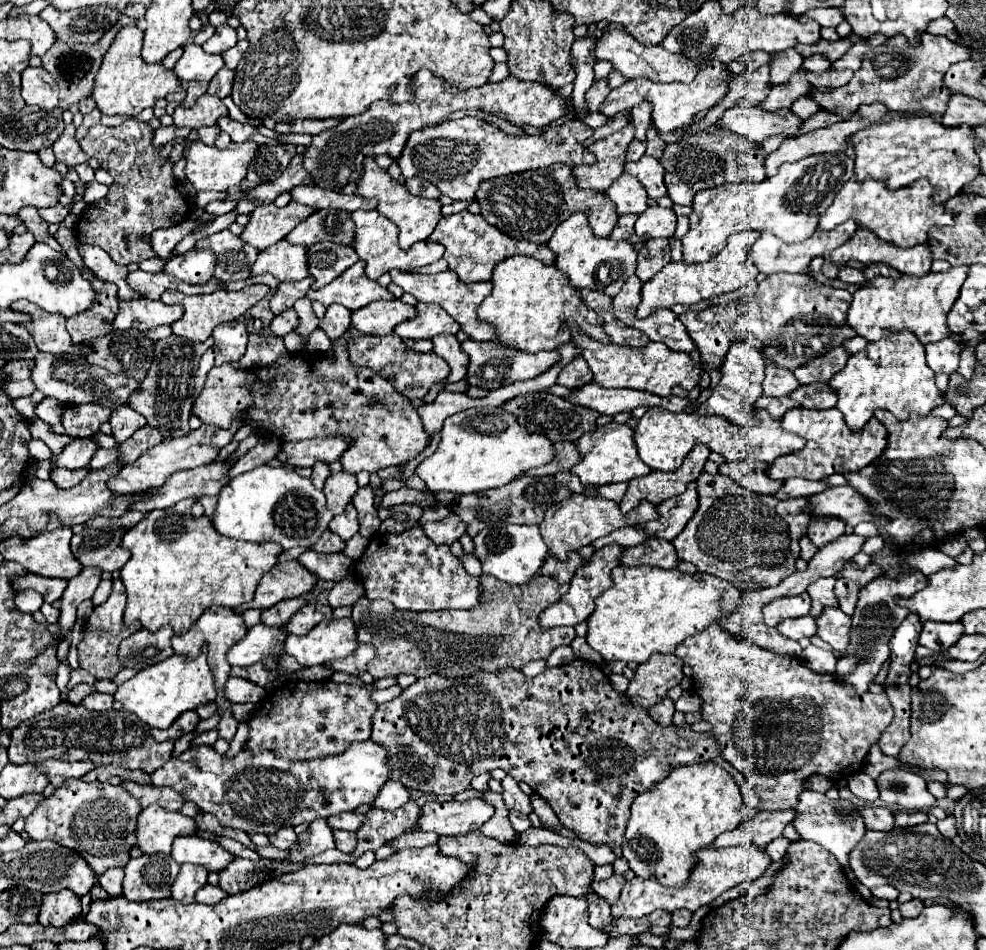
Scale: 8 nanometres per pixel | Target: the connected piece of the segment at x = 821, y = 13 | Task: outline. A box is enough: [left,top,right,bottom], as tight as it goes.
[795,9,845,27]

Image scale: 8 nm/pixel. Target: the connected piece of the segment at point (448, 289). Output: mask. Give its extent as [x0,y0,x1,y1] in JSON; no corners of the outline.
[391,269,497,341]

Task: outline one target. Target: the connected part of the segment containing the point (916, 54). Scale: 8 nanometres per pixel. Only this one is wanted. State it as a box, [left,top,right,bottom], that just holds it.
[827,33,970,117]

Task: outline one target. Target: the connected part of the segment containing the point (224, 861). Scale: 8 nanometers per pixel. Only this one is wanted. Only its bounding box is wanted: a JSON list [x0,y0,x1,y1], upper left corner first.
[173,835,235,873]

